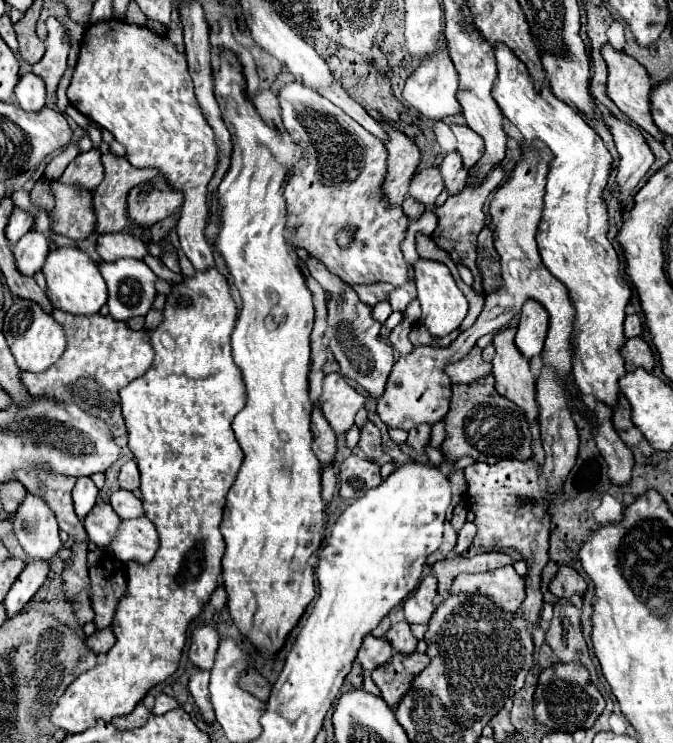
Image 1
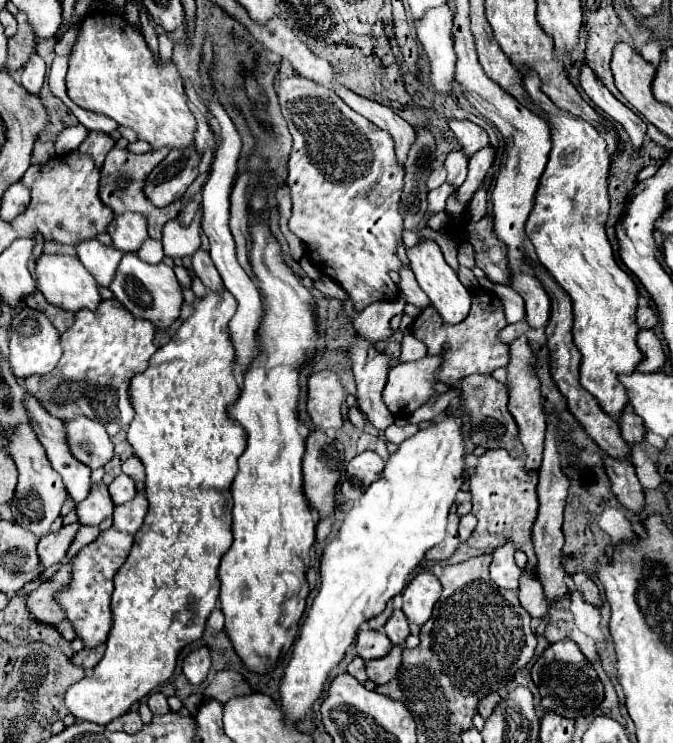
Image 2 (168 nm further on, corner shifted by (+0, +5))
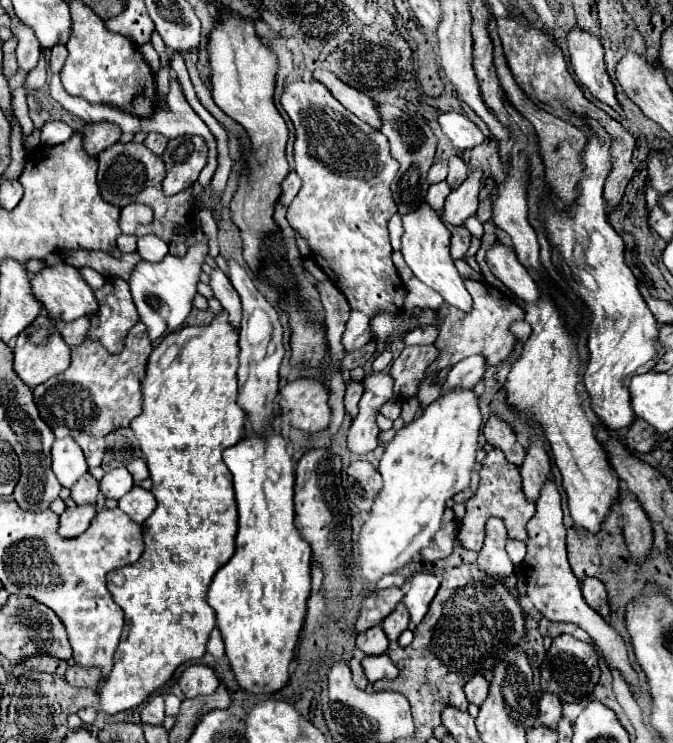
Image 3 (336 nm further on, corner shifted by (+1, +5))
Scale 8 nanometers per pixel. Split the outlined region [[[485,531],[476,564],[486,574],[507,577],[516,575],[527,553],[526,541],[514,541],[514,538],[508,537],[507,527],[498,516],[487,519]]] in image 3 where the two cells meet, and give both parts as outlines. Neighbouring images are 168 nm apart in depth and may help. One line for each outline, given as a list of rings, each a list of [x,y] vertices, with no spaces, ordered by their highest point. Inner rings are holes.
[[[490,516],[485,523],[484,543],[481,551],[478,552],[477,565],[483,573],[498,576],[516,575],[517,567],[508,558],[505,546],[507,543],[508,531],[502,518]]]
[[[507,537],[505,551],[507,551],[508,558],[511,559],[513,565],[518,568],[522,565],[527,553],[526,541],[514,541],[514,538]]]

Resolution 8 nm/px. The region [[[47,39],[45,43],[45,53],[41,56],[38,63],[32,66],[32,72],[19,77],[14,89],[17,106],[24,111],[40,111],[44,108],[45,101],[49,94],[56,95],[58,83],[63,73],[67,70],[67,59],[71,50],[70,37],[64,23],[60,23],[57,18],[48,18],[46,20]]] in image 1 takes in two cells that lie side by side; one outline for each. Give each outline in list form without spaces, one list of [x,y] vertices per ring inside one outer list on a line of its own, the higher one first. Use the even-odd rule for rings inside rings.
[[[48,18],[46,26],[47,39],[43,41],[45,53],[32,66],[32,72],[42,78],[48,95],[56,95],[60,78],[67,70],[67,59],[71,50],[70,37],[64,23],[60,23],[57,18]]]
[[[33,72],[19,77],[14,89],[17,106],[24,111],[40,111],[44,108],[47,99],[47,89],[42,78]]]

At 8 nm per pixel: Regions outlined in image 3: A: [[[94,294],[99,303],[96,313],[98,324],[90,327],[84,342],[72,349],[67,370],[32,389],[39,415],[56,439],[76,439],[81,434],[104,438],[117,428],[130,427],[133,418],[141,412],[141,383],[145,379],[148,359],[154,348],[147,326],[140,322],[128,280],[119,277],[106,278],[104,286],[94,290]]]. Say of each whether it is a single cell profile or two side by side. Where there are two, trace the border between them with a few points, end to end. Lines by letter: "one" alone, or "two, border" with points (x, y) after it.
A: two, border (139, 322), (126, 334), (123, 348), (118, 352), (110, 352), (96, 339), (86, 339)

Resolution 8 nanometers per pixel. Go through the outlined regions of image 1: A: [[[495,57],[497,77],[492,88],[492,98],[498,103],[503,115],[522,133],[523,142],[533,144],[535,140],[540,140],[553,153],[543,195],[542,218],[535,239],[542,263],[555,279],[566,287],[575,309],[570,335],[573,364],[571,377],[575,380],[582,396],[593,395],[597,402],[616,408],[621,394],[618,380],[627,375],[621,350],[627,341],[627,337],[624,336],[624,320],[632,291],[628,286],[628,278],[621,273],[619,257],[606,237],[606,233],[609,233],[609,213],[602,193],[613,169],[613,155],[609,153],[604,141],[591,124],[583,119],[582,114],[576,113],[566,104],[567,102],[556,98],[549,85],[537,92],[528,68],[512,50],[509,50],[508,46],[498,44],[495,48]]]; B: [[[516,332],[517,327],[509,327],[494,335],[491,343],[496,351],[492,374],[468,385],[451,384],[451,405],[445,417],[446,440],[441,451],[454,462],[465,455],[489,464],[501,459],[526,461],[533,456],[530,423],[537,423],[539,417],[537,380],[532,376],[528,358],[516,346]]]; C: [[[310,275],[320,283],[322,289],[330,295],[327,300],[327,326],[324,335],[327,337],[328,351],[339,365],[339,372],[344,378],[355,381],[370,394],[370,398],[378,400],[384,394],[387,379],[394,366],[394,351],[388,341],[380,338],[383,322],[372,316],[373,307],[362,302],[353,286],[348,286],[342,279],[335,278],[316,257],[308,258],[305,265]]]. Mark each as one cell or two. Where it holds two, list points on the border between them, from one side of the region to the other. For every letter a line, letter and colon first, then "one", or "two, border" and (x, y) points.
A: one
B: two, border (492, 374), (495, 390), (511, 400), (523, 413), (525, 420), (529, 424)
C: one

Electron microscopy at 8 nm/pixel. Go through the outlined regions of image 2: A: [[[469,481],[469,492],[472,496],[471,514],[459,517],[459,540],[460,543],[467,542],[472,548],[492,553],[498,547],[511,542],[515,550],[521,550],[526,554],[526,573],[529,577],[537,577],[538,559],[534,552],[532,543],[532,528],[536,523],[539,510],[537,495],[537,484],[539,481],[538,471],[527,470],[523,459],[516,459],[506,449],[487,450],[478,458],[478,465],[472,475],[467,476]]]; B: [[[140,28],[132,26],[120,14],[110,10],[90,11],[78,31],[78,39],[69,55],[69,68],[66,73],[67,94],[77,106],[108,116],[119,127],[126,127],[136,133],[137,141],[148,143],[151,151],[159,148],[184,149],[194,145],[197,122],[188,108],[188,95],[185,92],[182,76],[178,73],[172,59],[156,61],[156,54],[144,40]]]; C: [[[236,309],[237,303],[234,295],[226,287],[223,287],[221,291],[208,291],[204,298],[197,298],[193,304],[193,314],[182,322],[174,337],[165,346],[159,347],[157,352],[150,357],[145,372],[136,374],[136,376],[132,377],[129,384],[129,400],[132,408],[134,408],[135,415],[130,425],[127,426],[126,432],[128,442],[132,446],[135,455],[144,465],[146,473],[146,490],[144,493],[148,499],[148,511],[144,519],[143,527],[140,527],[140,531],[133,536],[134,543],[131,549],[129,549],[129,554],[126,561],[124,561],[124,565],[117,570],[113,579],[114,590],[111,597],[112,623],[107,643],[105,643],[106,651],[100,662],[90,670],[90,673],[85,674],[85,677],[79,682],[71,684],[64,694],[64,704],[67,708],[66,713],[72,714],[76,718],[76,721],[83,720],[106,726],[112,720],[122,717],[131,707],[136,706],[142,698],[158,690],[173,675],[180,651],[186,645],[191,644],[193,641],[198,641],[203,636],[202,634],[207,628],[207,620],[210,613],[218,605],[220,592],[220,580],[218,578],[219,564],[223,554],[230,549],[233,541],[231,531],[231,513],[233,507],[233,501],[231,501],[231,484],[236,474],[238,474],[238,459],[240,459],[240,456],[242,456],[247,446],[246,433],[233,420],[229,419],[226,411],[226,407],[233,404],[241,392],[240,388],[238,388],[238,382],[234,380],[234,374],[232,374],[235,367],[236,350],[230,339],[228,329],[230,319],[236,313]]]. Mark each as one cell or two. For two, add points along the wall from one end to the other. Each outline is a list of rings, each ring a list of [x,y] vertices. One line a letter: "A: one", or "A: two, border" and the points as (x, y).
A: two, border (472, 513), (476, 519), (476, 524), (466, 539), (467, 541)
B: one
C: one

